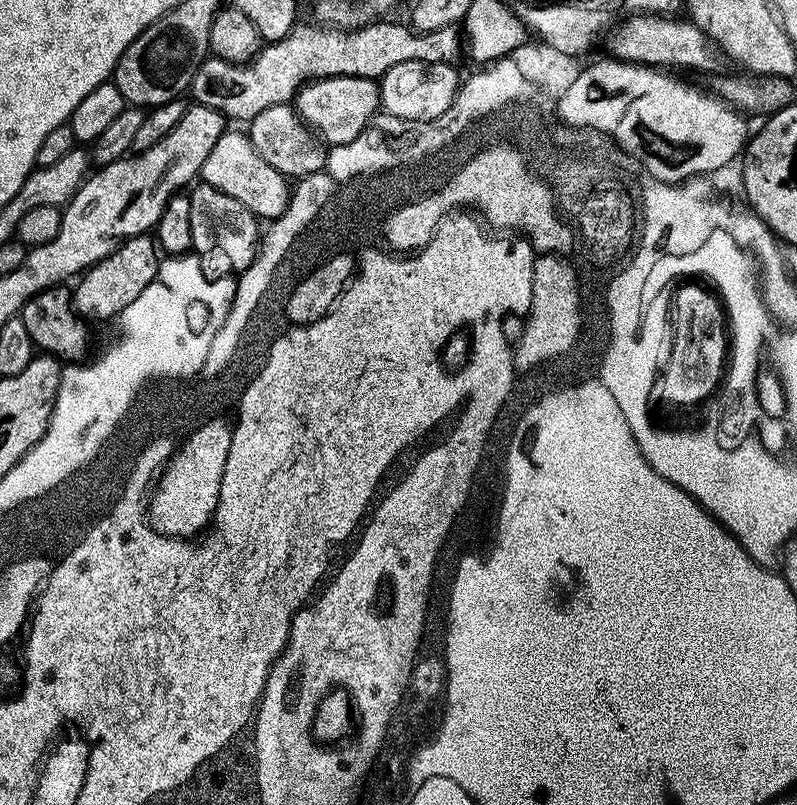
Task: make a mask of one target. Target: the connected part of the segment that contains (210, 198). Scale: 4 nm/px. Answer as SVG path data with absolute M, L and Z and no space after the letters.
M197 183L191 192L192 197L188 200L188 212L186 212L192 235L191 251L198 257L201 265L206 266L207 271L217 277L228 278L246 271L256 257L257 216L246 206L242 206L242 202L222 194L209 184Z

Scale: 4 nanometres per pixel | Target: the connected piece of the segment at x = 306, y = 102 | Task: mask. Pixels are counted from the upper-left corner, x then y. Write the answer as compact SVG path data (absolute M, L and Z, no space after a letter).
M330 76L326 80L313 80L304 85L294 97L294 107L301 120L318 133L325 145L346 144L368 127L376 108L381 107L380 90L376 80L364 80L360 76Z

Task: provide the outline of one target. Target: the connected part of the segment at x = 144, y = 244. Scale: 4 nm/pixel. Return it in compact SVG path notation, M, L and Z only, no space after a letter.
M149 233L128 237L117 245L111 255L105 256L81 275L76 293L77 313L84 318L96 316L102 320L118 316L156 277L159 268L156 254L158 246Z

